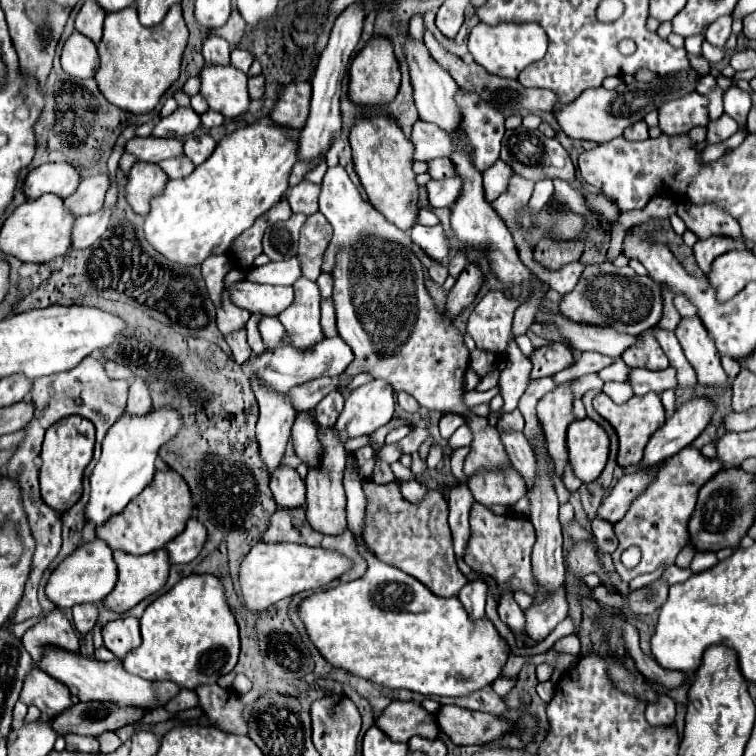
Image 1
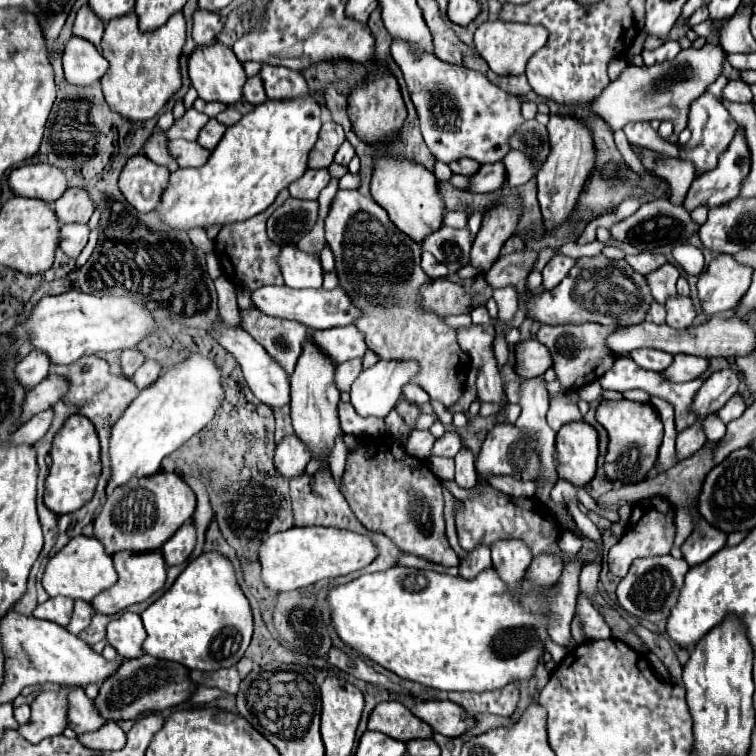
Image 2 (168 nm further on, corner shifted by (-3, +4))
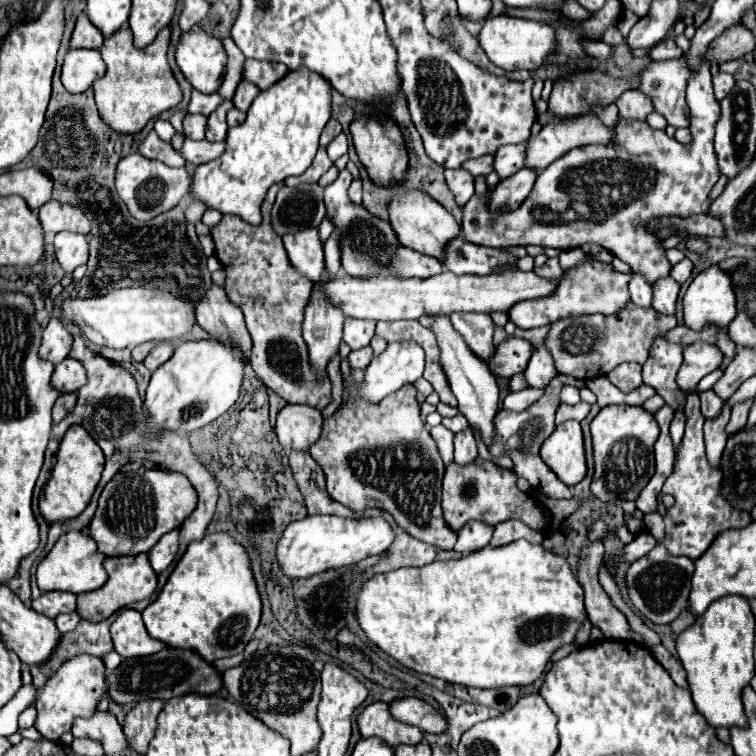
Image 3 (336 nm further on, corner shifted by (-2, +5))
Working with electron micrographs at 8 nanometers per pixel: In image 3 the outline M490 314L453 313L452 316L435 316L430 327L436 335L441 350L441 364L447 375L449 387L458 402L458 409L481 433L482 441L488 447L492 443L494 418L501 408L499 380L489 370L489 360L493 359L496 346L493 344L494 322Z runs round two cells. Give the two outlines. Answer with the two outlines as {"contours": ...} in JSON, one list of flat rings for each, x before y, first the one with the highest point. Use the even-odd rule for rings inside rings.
{"contours":[[[453,313,451,325,461,335,469,350,478,360,489,363,493,359,496,346,493,344,494,322,490,314,484,313]],[[435,316,434,324,430,327,436,335,438,347,441,350,441,364,443,371,447,375,449,387,458,402,458,409,468,420,471,426,475,426,481,433,482,441,488,447,492,443,494,432,494,418,498,409,501,408,499,380,489,370,488,364,478,360,477,356,469,350,467,344,451,325,450,317]]]}

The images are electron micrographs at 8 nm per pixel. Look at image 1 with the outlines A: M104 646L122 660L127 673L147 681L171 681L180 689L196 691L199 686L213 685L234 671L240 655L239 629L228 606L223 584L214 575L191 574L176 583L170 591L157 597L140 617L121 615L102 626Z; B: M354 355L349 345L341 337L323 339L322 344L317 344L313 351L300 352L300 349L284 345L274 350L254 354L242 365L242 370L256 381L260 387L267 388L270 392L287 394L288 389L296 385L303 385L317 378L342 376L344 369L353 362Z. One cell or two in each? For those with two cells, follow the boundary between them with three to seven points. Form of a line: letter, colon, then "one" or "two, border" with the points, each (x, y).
A: two, border (140, 619), (139, 631), (141, 641), (121, 659)
B: one

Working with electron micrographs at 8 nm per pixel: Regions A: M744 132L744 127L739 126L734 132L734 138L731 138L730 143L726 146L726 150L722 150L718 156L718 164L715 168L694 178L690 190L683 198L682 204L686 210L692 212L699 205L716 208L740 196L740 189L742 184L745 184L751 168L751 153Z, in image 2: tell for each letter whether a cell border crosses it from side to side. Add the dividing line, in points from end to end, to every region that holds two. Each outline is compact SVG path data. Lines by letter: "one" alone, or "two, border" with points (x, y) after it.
A: one

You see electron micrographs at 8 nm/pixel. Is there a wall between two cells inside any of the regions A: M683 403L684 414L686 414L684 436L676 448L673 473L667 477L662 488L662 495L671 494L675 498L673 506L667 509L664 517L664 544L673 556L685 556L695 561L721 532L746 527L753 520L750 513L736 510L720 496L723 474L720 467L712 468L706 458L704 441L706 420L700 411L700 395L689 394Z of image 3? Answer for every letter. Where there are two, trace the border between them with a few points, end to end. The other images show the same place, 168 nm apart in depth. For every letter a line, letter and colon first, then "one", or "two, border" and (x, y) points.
A: one

